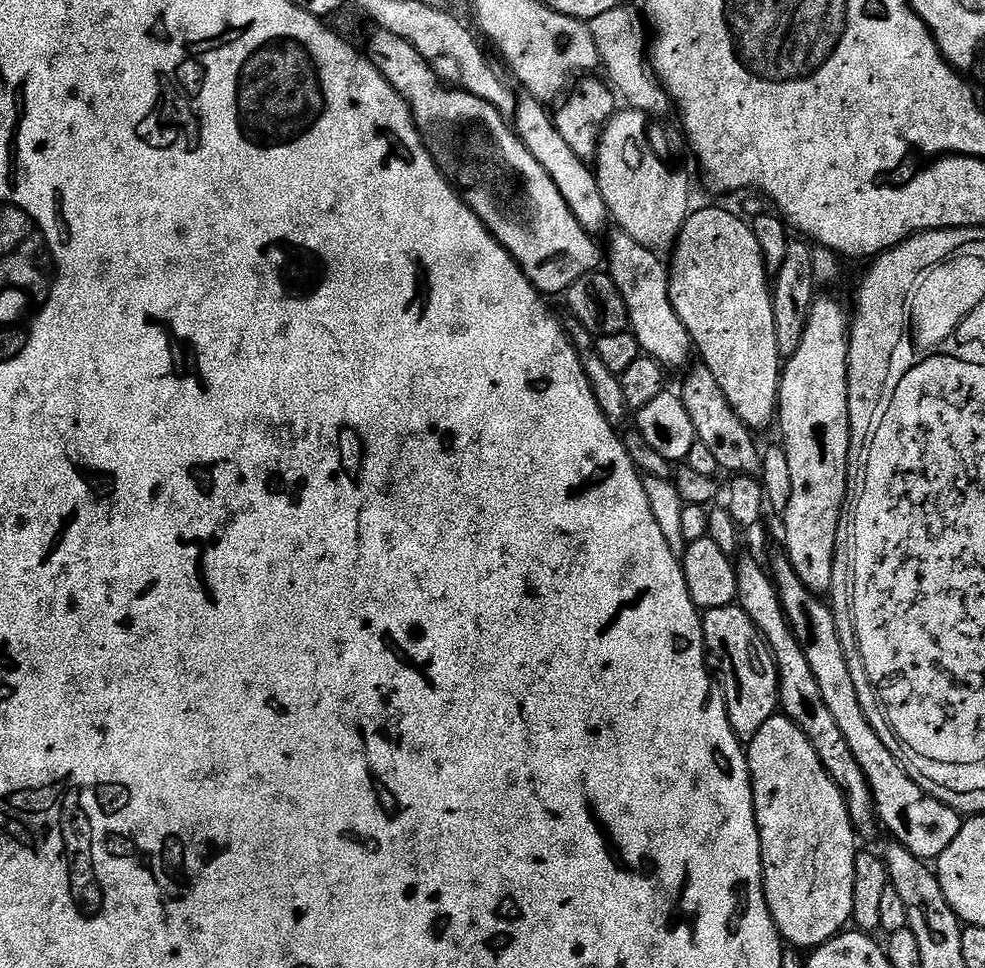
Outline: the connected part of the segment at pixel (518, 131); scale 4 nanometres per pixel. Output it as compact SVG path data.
M524 94L517 99L517 110L514 117L514 131L516 137L524 143L526 150L534 154L538 166L550 174L554 186L558 186L558 194L570 206L570 214L578 221L589 234L603 233L609 227L610 217L606 202L602 202L602 190L598 190L596 173L558 134L553 113L533 96Z

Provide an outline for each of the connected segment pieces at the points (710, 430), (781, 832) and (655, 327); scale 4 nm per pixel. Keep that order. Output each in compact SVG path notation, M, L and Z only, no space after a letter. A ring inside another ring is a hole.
M703 362L697 363L697 368L691 368L687 369L688 377L685 378L684 385L678 388L678 395L686 406L686 414L690 414L690 422L694 422L698 443L710 449L718 466L725 473L728 471L728 474L759 477L762 452L759 447L756 449L756 444L752 441L753 429L747 428L742 418L734 414L730 402L726 402L726 394L722 394L718 382L714 382L714 374L710 374Z
M777 714L771 716L766 722L762 722L762 730L758 730L758 734L754 734L751 740L747 741L746 755L748 758L750 778L752 779L754 814L756 815L756 825L758 826L758 834L760 835L760 853L762 854L762 870L764 871L764 897L768 903L768 909L774 918L776 928L779 930L781 937L791 947L793 944L796 948L815 950L821 944L825 944L828 940L839 936L841 932L849 927L850 921L852 920L855 858L858 853L856 840L858 841L858 833L852 826L852 819L848 813L844 795L840 793L838 786L830 778L830 774L826 774L826 770L822 766L822 762L818 758L814 746L810 746L810 738L806 738L806 734L802 734L802 730L798 730L798 726L794 726L794 722L790 722L790 718L786 718L783 714Z
M612 230L607 236L606 271L614 286L618 286L622 302L626 302L630 330L638 338L641 353L655 358L665 370L683 369L689 363L687 360L694 356L694 345L686 326L682 326L682 318L678 318L670 302L669 265L665 261L663 264L653 249L642 246L642 242L634 242L630 234Z

